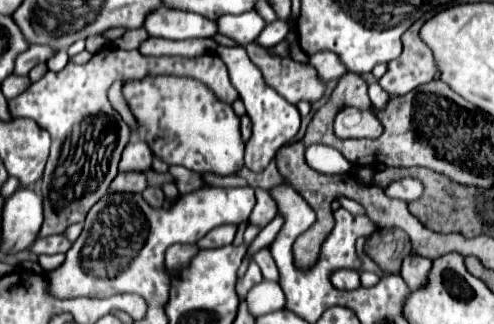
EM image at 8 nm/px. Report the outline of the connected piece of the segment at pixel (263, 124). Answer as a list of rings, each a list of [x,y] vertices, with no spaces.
[[[241,46],[219,48],[219,50],[223,52],[223,62],[227,64],[229,78],[233,82],[235,90],[239,92],[239,98],[243,100],[247,116],[251,118],[251,124],[253,124],[253,134],[251,134],[251,138],[247,140],[247,146],[245,146],[245,166],[253,172],[261,172],[275,158],[275,152],[295,138],[295,134],[299,130],[299,124],[301,124],[299,110],[291,102],[281,98],[271,86],[265,84],[261,72],[249,60],[247,52]]]

